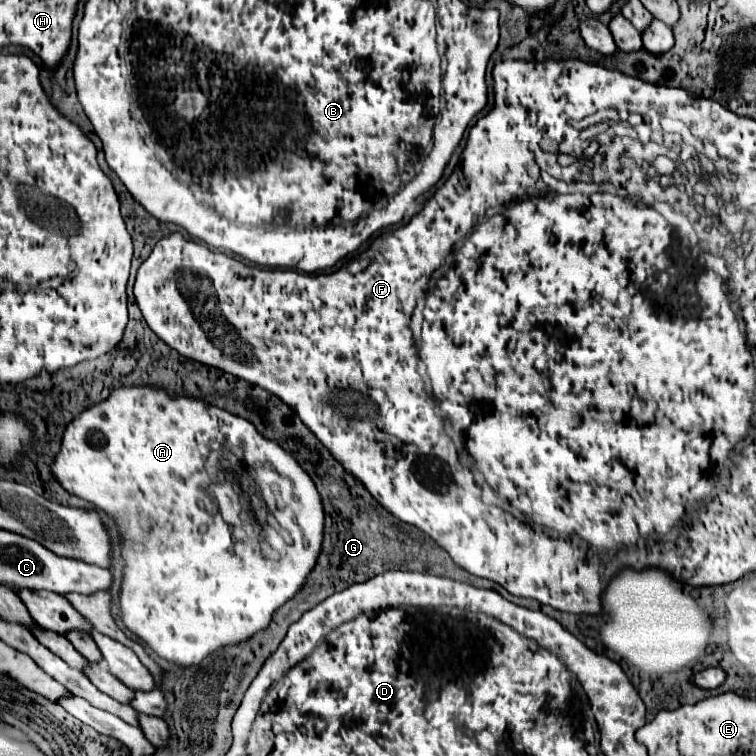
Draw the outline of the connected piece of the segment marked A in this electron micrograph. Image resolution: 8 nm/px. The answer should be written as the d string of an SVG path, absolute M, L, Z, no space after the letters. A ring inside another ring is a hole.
M123 386L123 388L117 388L117 390L111 392L111 396L105 402L99 402L99 404L87 408L79 418L75 418L65 428L61 452L57 454L51 470L53 470L55 478L59 480L59 484L69 494L79 496L79 498L95 504L95 508L101 508L101 510L109 512L109 515L115 519L121 537L122 557L127 562L125 576L123 576L123 586L121 586L121 614L123 614L121 618L123 618L123 624L131 632L135 632L143 642L149 642L149 646L161 658L177 664L177 666L199 664L203 658L207 658L209 654L213 654L217 648L243 642L243 640L251 638L255 632L267 628L273 612L279 606L283 606L289 598L293 598L295 592L299 592L299 588L305 584L305 578L313 570L313 566L317 562L317 556L319 556L319 550L321 550L321 540L323 540L323 508L321 508L319 494L317 494L315 484L309 478L309 474L303 468L299 468L297 460L289 452L285 452L277 442L263 438L255 430L255 426L251 422L247 422L247 420L243 420L239 416L233 416L227 410L221 410L217 406L211 406L211 404L205 404L201 400L195 400L195 398L169 396L165 390L151 388L151 386ZM225 446L237 446L234 449L241 449L239 458L243 462L243 478L239 485L242 489L242 495L248 497L251 502L255 518L263 530L261 538L271 540L271 544L275 544L275 548L279 548L279 571L270 571L270 566L262 566L262 557L260 554L257 557L252 557L254 553L251 552L246 552L245 554L247 544L237 544L235 541L249 540L245 530L240 526L236 526L235 536L233 536L231 526L224 521L219 511L215 494L209 489L209 478L207 478L207 472L205 472L204 468L205 462L211 450L225 448Z

